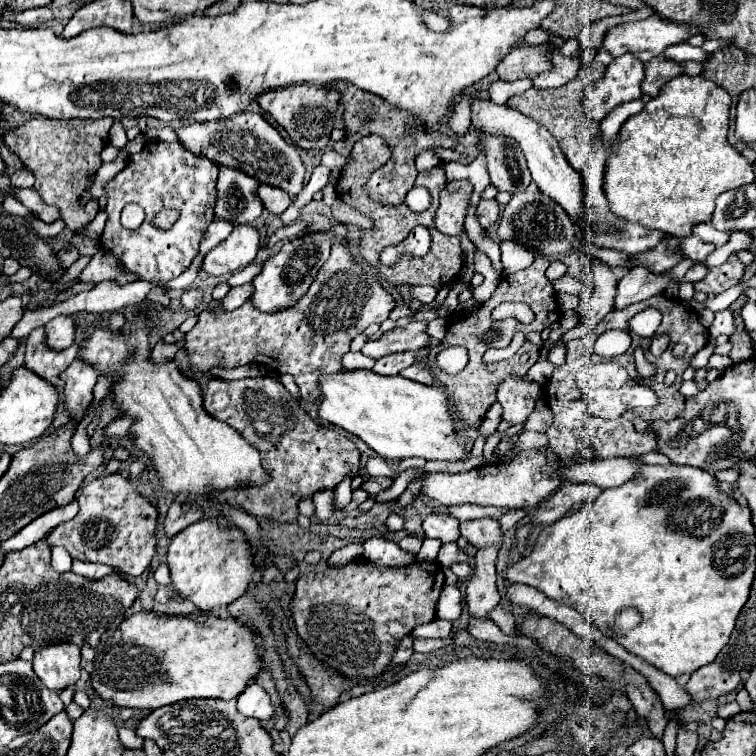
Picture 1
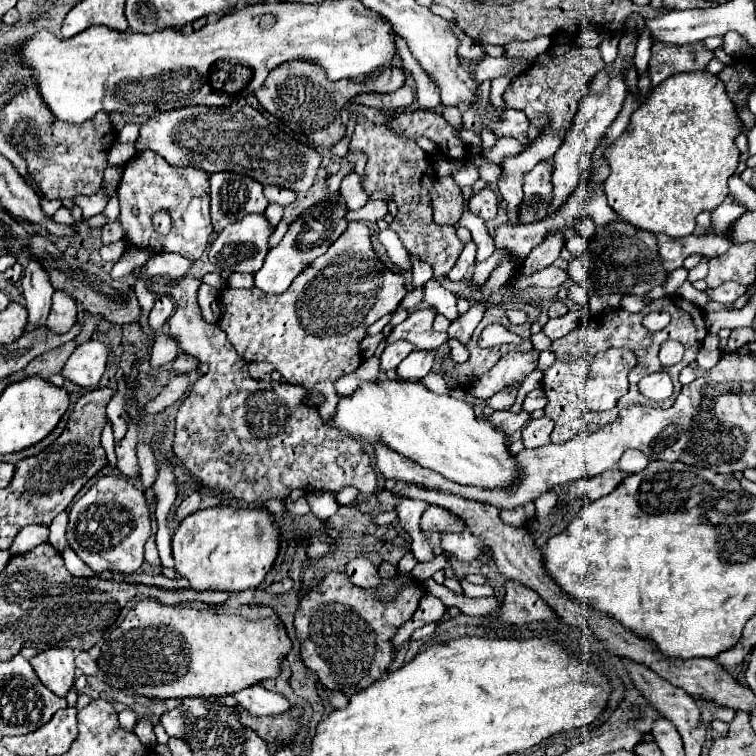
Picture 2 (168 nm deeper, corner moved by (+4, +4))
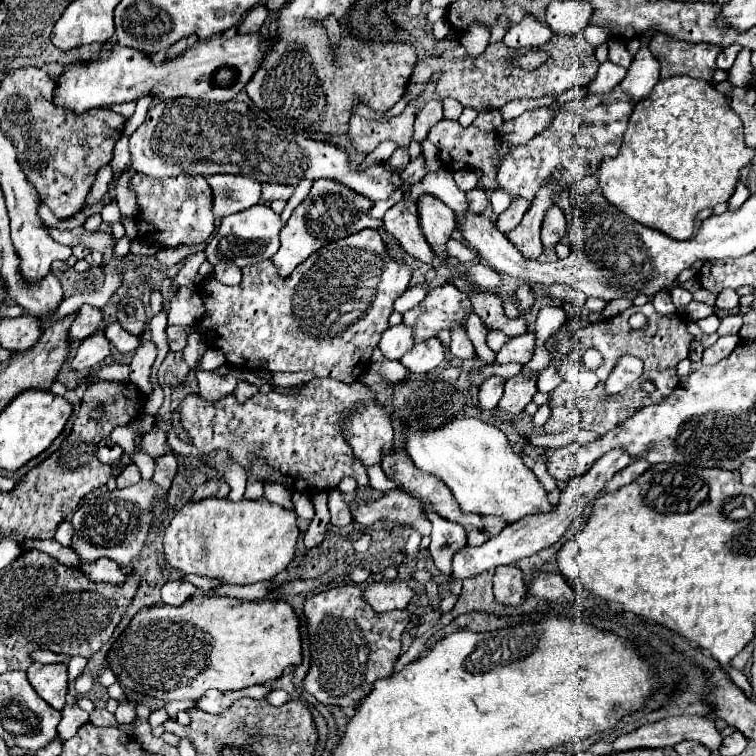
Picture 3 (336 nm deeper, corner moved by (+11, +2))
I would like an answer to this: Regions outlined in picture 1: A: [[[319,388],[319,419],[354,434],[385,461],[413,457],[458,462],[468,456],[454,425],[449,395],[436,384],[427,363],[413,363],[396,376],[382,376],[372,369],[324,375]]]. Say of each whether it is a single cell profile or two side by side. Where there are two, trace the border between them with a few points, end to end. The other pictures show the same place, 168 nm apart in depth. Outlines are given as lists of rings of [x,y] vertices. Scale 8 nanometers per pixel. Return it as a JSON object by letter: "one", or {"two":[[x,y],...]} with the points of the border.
{"A":{"two":[[400,374],[427,385],[435,384]]}}

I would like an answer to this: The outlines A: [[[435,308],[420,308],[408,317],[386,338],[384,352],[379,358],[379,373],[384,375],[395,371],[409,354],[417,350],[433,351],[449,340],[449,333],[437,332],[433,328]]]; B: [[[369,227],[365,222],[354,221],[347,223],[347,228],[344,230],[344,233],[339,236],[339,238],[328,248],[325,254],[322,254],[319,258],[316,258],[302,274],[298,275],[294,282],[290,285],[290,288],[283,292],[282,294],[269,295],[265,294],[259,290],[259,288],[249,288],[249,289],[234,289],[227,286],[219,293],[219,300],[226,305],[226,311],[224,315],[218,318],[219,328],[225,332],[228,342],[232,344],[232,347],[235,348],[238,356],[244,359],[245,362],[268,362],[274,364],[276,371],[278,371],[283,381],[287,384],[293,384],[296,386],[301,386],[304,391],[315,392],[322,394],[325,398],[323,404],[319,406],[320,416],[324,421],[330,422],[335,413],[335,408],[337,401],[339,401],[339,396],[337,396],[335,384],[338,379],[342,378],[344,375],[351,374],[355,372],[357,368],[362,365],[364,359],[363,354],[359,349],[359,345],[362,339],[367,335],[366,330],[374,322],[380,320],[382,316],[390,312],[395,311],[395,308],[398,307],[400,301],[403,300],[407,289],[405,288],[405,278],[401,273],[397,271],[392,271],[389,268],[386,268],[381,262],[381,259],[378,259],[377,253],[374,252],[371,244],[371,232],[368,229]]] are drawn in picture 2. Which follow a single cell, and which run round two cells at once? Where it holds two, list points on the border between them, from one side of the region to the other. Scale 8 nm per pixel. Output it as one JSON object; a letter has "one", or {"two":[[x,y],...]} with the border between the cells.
{"A":{"two":[[386,345],[393,341],[404,339],[415,348]]},"B":"one"}

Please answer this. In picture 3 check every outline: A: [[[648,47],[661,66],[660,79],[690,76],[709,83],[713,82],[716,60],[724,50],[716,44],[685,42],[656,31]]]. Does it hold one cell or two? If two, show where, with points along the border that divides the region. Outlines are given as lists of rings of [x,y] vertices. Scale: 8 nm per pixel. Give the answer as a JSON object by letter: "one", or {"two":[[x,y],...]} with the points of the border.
{"A":"one"}

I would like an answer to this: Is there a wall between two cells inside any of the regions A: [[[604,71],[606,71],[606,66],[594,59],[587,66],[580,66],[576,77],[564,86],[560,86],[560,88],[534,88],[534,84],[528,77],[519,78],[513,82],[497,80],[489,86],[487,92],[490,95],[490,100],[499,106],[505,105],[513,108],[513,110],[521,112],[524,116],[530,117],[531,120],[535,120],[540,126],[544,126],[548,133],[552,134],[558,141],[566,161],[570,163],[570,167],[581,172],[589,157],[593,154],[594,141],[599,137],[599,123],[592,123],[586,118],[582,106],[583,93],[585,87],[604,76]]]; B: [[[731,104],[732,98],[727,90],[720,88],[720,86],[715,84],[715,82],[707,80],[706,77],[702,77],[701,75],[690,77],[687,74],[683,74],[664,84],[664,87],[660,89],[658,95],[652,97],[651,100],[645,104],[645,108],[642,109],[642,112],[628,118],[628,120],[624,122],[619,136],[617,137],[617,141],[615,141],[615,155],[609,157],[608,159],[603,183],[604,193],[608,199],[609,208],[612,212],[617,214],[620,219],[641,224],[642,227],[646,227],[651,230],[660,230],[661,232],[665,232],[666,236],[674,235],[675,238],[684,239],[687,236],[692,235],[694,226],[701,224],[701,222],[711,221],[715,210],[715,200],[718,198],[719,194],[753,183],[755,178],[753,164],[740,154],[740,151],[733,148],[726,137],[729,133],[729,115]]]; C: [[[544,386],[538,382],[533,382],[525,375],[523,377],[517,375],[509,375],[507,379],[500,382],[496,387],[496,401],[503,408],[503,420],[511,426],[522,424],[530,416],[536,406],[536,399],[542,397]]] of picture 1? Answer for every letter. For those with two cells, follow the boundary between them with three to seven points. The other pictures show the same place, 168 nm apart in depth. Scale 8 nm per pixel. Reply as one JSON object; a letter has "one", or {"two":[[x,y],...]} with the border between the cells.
{"A":{"two":[[532,87],[518,95],[512,95],[505,104]]},"B":"one","C":"one"}

